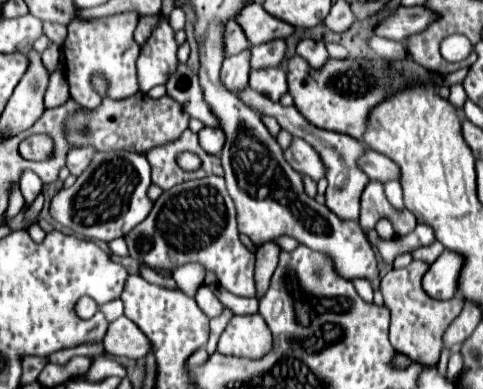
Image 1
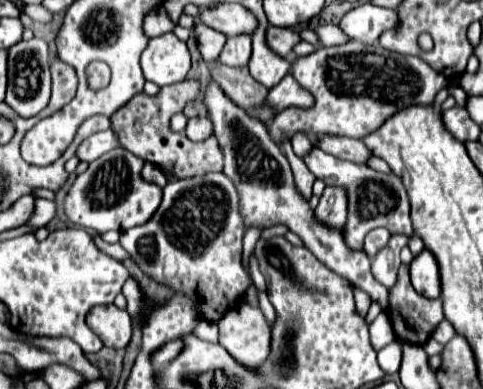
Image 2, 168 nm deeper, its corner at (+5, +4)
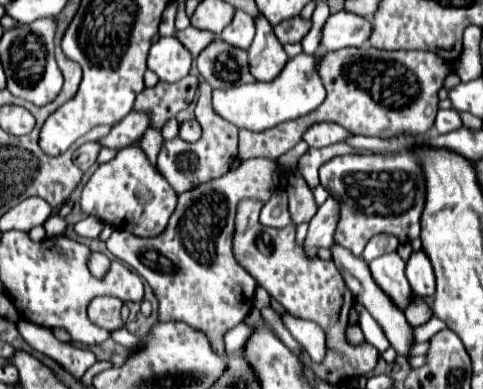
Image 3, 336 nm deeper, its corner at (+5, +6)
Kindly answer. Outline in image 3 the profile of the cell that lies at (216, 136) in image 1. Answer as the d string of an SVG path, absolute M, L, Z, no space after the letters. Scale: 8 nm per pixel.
M187 120L181 124L181 130L179 130L179 136L185 140L185 142L197 142L201 138L201 126L197 120Z

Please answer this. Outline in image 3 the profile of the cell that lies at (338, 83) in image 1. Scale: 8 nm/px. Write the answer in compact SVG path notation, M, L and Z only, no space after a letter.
M341 48L319 56L317 72L327 90L325 102L311 114L297 118L295 122L283 122L271 130L249 132L239 130L239 160L263 156L277 160L289 152L301 136L317 122L341 124L351 134L363 136L397 136L409 132L415 136L425 134L439 110L437 92L443 88L445 78L451 74L451 66L431 52L387 52L377 48Z

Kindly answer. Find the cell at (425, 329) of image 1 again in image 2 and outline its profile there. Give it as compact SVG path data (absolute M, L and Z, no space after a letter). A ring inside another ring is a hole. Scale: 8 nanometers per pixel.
M409 266L399 268L399 280L389 290L391 302L391 322L397 338L405 342L425 344L427 338L433 334L437 324L443 320L441 300L429 300L417 294L409 280ZM405 324L411 330L405 330Z

